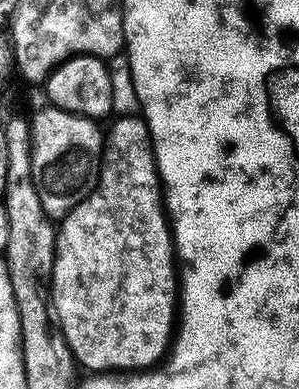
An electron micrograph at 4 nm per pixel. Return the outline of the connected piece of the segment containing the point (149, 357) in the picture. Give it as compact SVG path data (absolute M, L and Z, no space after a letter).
M142 115L123 116L112 126L111 133L109 131L106 133L99 180L96 182L95 188L86 193L58 225L55 233L55 257L53 258L53 274L49 289L49 304L53 309L58 331L61 333L62 339L66 340L67 347L71 349L72 357L80 365L86 364L89 368L107 370L111 364L123 364L125 366L135 364L137 368L151 366L157 362L154 360L159 359L160 361L162 359L172 343L173 329L177 324L177 257L171 239L169 220L165 215L165 201L159 183L159 173L155 171L155 151L151 145L151 135L147 129L147 122Z

